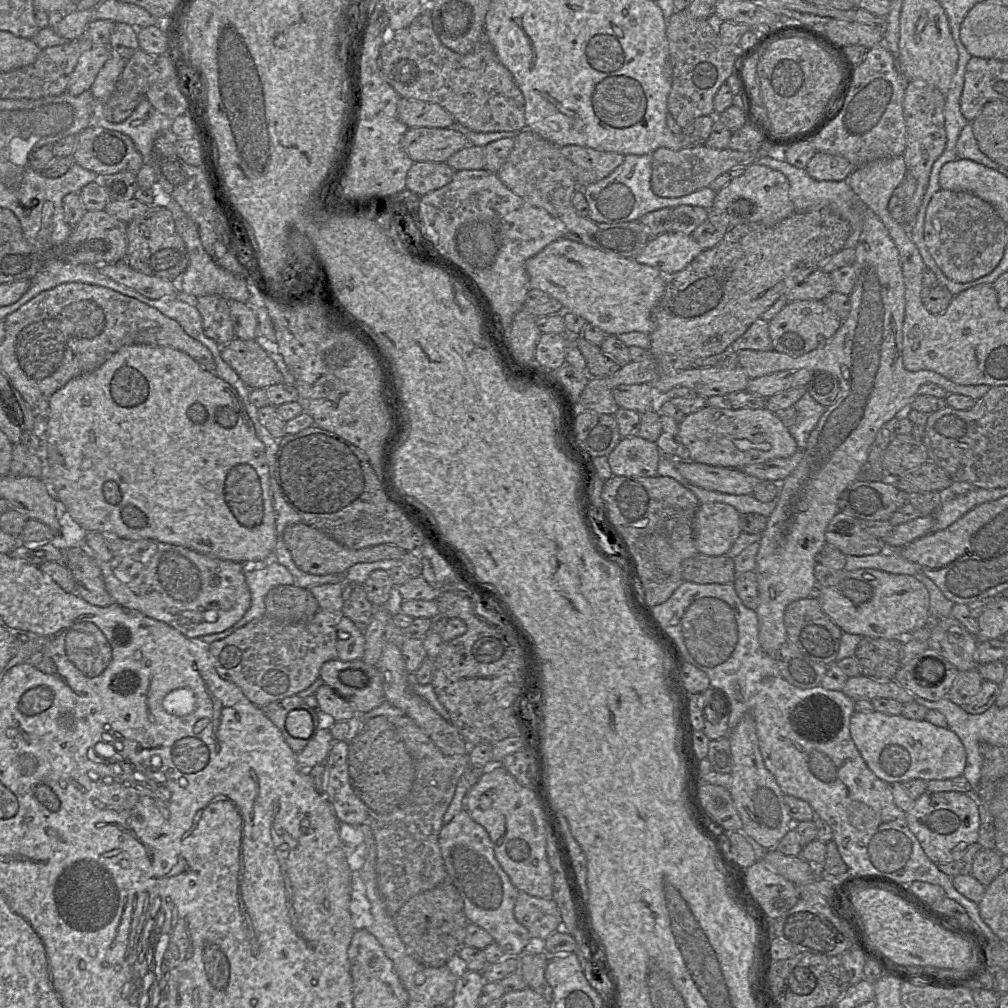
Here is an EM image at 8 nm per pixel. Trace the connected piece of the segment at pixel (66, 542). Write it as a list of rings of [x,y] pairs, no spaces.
[[[56,500],[56,516],[59,520],[60,531],[53,541],[61,550],[72,547],[81,548],[88,556],[92,558],[92,550],[86,543],[87,531],[76,523],[70,514],[65,510],[64,505]]]

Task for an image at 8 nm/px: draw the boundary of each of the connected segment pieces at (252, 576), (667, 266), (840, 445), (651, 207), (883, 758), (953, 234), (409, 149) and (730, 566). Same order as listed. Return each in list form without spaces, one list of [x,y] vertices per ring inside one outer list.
[[[277,562],[263,569],[246,568],[245,578],[251,594],[251,605],[243,617],[232,626],[233,630],[240,629],[266,614],[265,597],[271,589],[279,585],[296,584],[289,570]]]
[[[667,231],[656,237],[652,237],[646,247],[634,259],[640,264],[658,269],[667,277],[683,270],[702,251],[703,248],[691,235]]]
[[[868,212],[866,217],[863,221],[863,228],[862,232],[859,237],[859,241],[856,246],[856,258],[854,261],[854,268],[856,273],[856,283],[855,286],[850,293],[850,312],[848,316],[842,320],[842,323],[836,333],[825,343],[823,343],[818,348],[805,353],[800,356],[791,356],[782,352],[778,352],[776,350],[771,351],[757,351],[751,349],[745,349],[737,352],[738,354],[738,363],[741,368],[746,372],[750,379],[758,378],[764,375],[772,374],[774,372],[784,371],[784,370],[791,370],[791,369],[807,369],[812,372],[816,371],[826,371],[834,375],[838,381],[840,386],[840,392],[836,399],[836,401],[826,408],[825,413],[819,419],[816,427],[811,432],[806,448],[804,450],[804,457],[799,463],[799,465],[791,472],[791,474],[786,477],[779,485],[779,493],[778,493],[778,503],[772,514],[768,517],[767,520],[767,527],[761,534],[760,539],[760,548],[756,555],[756,566],[755,566],[755,573],[757,575],[758,581],[758,591],[759,591],[759,605],[755,610],[758,621],[759,621],[759,642],[762,649],[768,653],[769,655],[773,656],[775,652],[781,647],[783,643],[787,641],[787,633],[786,627],[784,623],[784,615],[786,607],[798,600],[812,596],[816,589],[817,589],[817,581],[814,575],[814,567],[815,567],[815,557],[816,555],[823,549],[826,545],[825,540],[825,532],[826,529],[833,519],[833,517],[839,512],[839,498],[841,494],[855,481],[857,481],[860,477],[860,472],[863,467],[866,465],[868,461],[869,450],[874,443],[878,431],[881,427],[894,417],[902,416],[905,411],[910,407],[912,400],[918,395],[918,390],[921,385],[931,382],[939,385],[943,389],[947,391],[948,394],[961,394],[964,396],[968,396],[973,400],[978,400],[982,396],[984,396],[991,386],[988,385],[959,385],[956,384],[949,379],[945,378],[939,373],[936,373],[932,370],[920,370],[911,372],[908,371],[904,365],[902,360],[902,335],[903,335],[903,324],[905,318],[905,284],[904,284],[904,277],[902,273],[901,262],[899,258],[898,249],[892,240],[887,228],[880,220],[880,218],[872,212]]]
[[[652,153],[625,155],[622,164],[610,175],[582,189],[589,206],[588,218],[598,223],[622,223],[639,220],[642,216],[663,208],[673,209],[680,205],[689,205],[709,210],[712,207],[716,192],[709,187],[678,198],[657,196],[651,188],[651,163]]]
[[[878,711],[854,712],[850,719],[851,738],[868,768],[882,781],[903,783],[912,779],[953,779],[963,775],[966,750],[956,733],[927,720],[914,720]]]
[[[940,189],[928,204],[924,240],[938,267],[951,280],[966,283],[992,272],[1006,245],[1006,223],[988,202],[967,191]]]
[[[438,127],[408,128],[402,139],[403,149],[413,162],[446,162],[469,144],[459,131]]]
[[[696,553],[682,562],[684,581],[697,584],[733,584],[736,576],[734,560],[727,555],[708,556]]]

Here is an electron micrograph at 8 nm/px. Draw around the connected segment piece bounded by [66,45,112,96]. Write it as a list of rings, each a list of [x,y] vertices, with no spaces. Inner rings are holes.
[[[94,45],[90,50],[83,52],[69,77],[66,92],[77,96],[89,90],[98,72],[111,56],[112,50],[108,45]]]

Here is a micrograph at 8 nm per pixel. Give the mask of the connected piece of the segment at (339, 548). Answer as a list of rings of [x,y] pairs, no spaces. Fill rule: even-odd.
[[[303,522],[287,526],[283,532],[283,539],[297,567],[303,572],[313,575],[346,574],[347,570],[357,563],[386,559],[401,560],[407,552],[394,544],[379,544],[362,549],[350,549]]]

